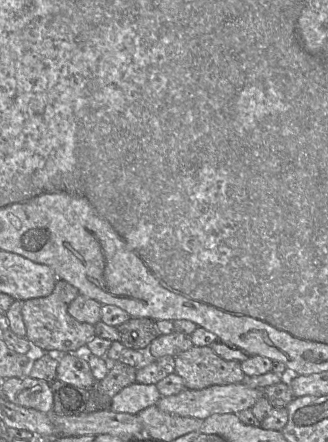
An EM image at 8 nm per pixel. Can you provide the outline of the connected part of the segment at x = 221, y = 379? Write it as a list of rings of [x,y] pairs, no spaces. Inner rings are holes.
[[[192,346],[176,355],[174,372],[183,379],[185,389],[204,389],[246,380],[239,361],[223,359],[211,346]]]

